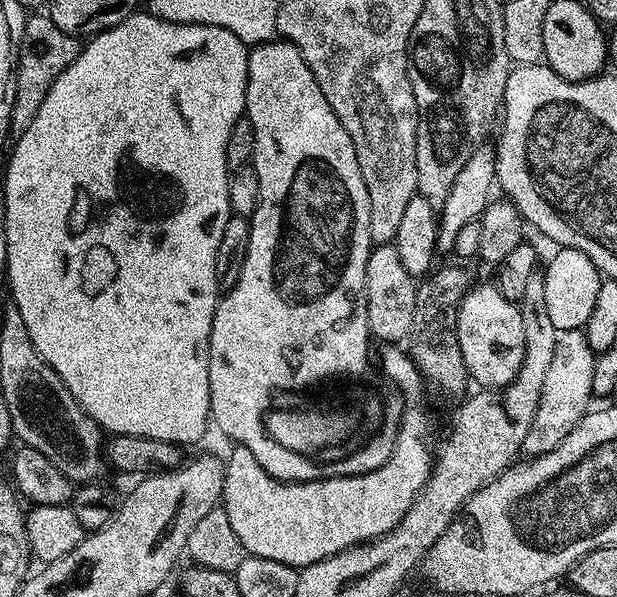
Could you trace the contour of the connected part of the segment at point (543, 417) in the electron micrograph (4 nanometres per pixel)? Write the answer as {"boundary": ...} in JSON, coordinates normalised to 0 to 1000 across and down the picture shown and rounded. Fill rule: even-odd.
{"boundary":[[[945,554],[909,556],[903,561],[898,600],[893,601],[891,613],[885,618],[885,633],[878,638],[865,707],[849,735],[846,757],[851,765],[877,764],[898,754],[898,747],[912,740],[917,727],[924,727],[924,720],[937,714],[942,700],[953,695],[953,675],[961,675],[963,670],[959,642],[966,598]]]}

